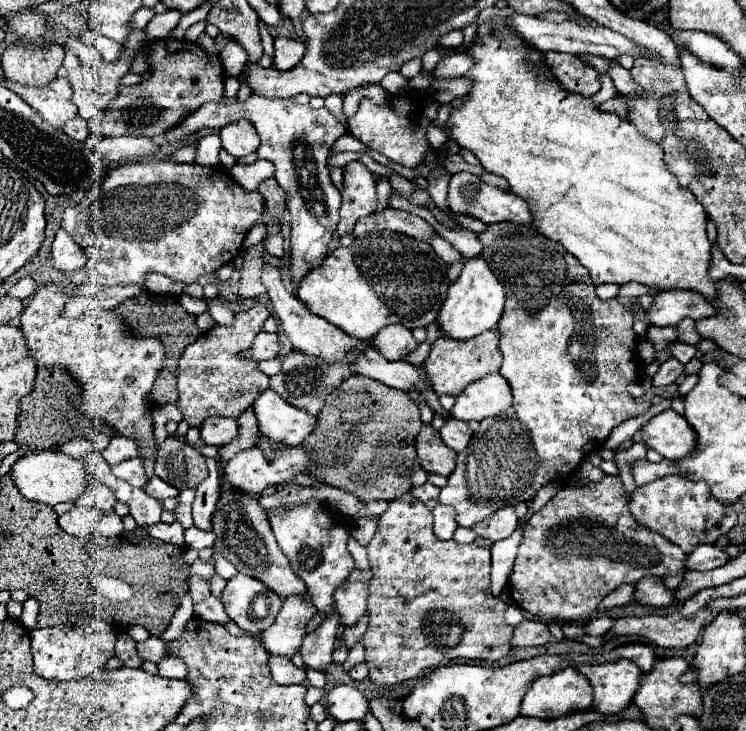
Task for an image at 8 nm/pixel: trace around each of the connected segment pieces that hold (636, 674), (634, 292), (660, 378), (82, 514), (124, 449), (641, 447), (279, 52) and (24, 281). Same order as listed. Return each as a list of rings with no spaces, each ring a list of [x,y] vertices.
[[[626,659],[602,665],[574,665],[574,669],[590,681],[594,689],[592,709],[602,715],[622,713],[640,687],[642,671]]]
[[[626,283],[618,289],[618,297],[638,297],[638,295],[644,295],[644,293],[650,293],[650,295],[658,295],[660,291],[656,289],[648,289],[640,283]]]
[[[668,359],[668,361],[664,361],[662,365],[660,365],[660,369],[658,369],[658,373],[652,377],[652,383],[656,385],[656,387],[666,387],[666,385],[672,385],[672,383],[676,383],[676,379],[680,377],[684,373],[684,365],[678,361],[678,359]]]
[[[74,507],[72,511],[64,513],[58,517],[58,525],[64,533],[74,535],[74,537],[86,537],[92,535],[96,525],[98,525],[100,511],[90,509],[90,507]]]
[[[112,437],[110,445],[104,449],[104,457],[108,461],[108,465],[120,463],[126,457],[134,457],[139,454],[138,441],[134,439],[126,439],[126,437]]]
[[[636,443],[628,449],[618,449],[616,451],[616,457],[614,457],[614,463],[618,465],[620,469],[620,479],[624,483],[624,487],[632,493],[636,489],[636,483],[634,483],[634,477],[632,477],[632,469],[630,465],[634,465],[636,461],[644,459],[646,457],[646,445],[644,443]]]
[[[276,37],[274,39],[274,67],[278,71],[290,71],[292,67],[296,67],[302,57],[304,57],[304,51],[306,47],[294,39],[288,39],[288,37]]]
[[[28,275],[28,277],[22,277],[22,279],[8,291],[8,295],[10,295],[10,297],[18,297],[18,299],[28,299],[28,297],[34,295],[34,291],[36,291],[36,281]]]

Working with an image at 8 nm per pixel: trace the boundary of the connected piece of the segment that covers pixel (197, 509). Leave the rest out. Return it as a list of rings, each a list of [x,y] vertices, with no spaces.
[[[206,458],[208,479],[196,487],[196,499],[192,505],[194,525],[202,531],[212,531],[212,515],[220,497],[220,469],[214,459]]]

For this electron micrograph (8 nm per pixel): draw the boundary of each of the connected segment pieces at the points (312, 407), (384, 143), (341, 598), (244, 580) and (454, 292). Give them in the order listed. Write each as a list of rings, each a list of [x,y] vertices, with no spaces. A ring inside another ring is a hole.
[[[292,351],[282,359],[282,371],[274,377],[270,377],[270,389],[274,389],[284,401],[288,401],[294,407],[302,407],[310,415],[318,415],[318,411],[324,405],[326,395],[332,393],[346,377],[352,375],[352,355],[344,359],[344,363],[320,363],[320,359],[312,359],[310,355],[304,355],[302,351]]]
[[[364,99],[364,101],[360,103],[356,115],[348,119],[348,129],[350,129],[350,133],[352,133],[356,139],[360,139],[360,141],[362,141],[364,145],[368,145],[370,149],[378,151],[380,155],[388,157],[390,161],[394,161],[394,163],[398,163],[398,165],[404,165],[404,167],[414,169],[416,165],[420,165],[420,161],[424,159],[424,155],[426,155],[428,151],[432,151],[430,143],[426,141],[426,127],[430,125],[430,121],[424,119],[424,117],[420,115],[420,111],[416,111],[414,115],[410,115],[410,117],[400,117],[400,115],[396,115],[396,113],[392,111],[392,107],[388,107],[388,105],[386,105],[386,107],[378,107],[374,101]],[[414,115],[420,117],[420,127],[418,127],[416,131],[412,129],[412,117],[414,117]]]
[[[354,569],[350,579],[342,583],[334,591],[334,611],[338,611],[340,625],[352,627],[366,611],[368,603],[368,583],[372,579],[372,571]]]
[[[236,573],[228,581],[220,601],[228,617],[250,635],[260,635],[268,629],[282,607],[282,599],[274,591],[244,573]]]
[[[482,257],[470,259],[466,261],[460,277],[448,289],[448,297],[438,313],[438,329],[444,337],[458,339],[458,341],[472,339],[484,331],[492,331],[500,321],[504,301],[506,301],[504,287],[490,271],[488,263]]]

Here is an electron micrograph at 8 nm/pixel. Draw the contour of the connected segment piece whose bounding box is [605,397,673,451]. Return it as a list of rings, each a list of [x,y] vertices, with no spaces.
[[[673,397],[664,399],[661,404],[653,405],[646,413],[641,416],[631,418],[615,427],[606,441],[605,447],[610,450],[616,450],[624,441],[631,439],[637,433],[644,423],[649,421],[658,413],[670,408]]]

